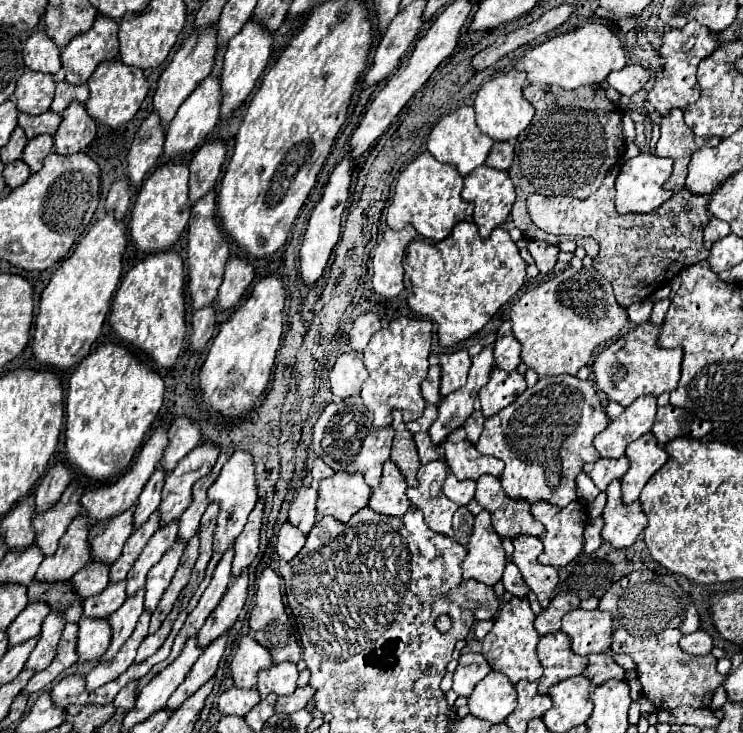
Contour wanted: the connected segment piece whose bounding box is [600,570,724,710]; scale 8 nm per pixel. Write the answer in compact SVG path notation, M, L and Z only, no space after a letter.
M640 570L624 576L622 580L614 582L608 592L600 598L600 610L608 610L614 616L614 642L612 648L614 652L628 654L636 662L636 672L638 680L642 682L642 694L656 704L658 710L674 710L678 706L690 706L690 708L708 708L712 702L712 696L716 688L722 684L724 676L716 672L716 658L714 656L690 656L680 650L678 640L680 640L680 630L678 626L684 620L688 598L684 594L682 598L682 588L676 582L672 574L658 574L652 570Z

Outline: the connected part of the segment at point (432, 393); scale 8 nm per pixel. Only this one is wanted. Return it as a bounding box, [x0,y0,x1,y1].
[422,362,440,404]

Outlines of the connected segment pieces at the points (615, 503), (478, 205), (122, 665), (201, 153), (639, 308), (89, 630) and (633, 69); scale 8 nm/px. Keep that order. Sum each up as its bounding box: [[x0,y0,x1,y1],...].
[[602,480,648,550],[462,164,516,238],[86,610,150,690],[190,140,226,204],[627,300,653,326],[78,618,112,660],[608,64,650,96]]

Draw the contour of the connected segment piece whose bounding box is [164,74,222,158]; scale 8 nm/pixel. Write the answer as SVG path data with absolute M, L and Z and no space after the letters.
M210 74L182 102L174 120L168 124L168 134L166 134L166 144L164 144L166 158L176 158L176 156L182 156L184 152L194 152L204 142L204 138L212 132L212 128L220 120L220 94L222 94L220 92L220 76Z

